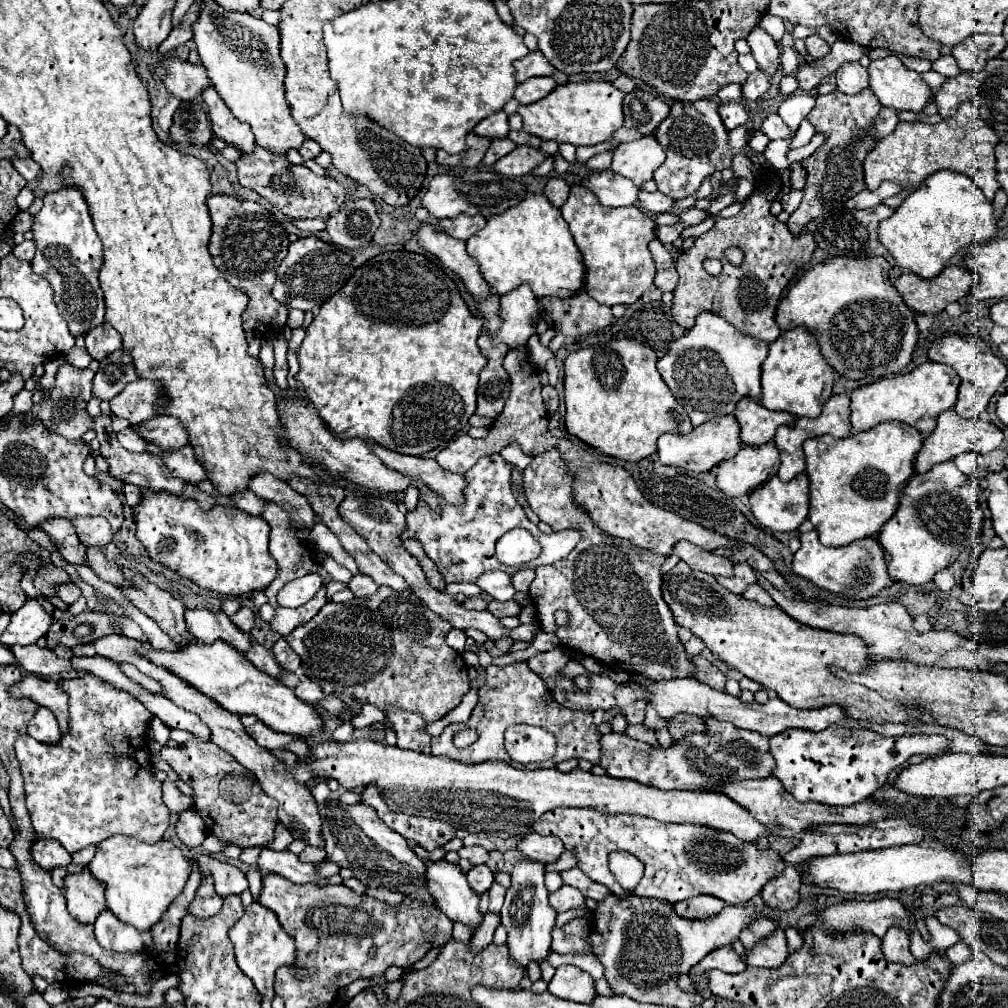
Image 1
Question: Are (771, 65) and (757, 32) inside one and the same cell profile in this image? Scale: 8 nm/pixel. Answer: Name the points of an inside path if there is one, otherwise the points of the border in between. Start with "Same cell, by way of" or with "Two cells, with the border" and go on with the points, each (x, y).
Same cell, by way of (765, 62)

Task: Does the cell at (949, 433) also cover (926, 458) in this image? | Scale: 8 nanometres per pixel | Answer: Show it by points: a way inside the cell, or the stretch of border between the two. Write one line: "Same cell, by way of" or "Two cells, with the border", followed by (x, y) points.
Same cell, by way of (944, 452)

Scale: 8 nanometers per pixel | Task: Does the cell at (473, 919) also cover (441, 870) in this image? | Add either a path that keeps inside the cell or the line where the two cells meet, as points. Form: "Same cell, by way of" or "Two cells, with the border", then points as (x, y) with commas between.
Same cell, by way of (454, 896)

